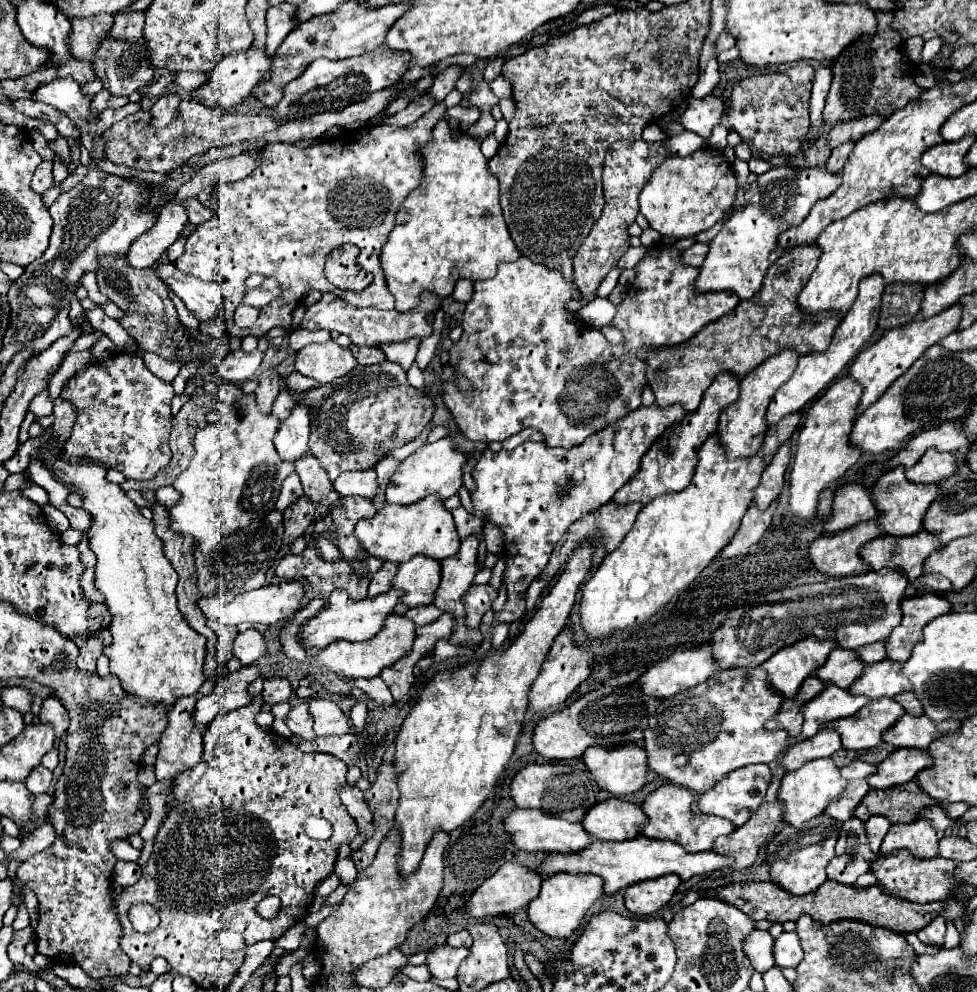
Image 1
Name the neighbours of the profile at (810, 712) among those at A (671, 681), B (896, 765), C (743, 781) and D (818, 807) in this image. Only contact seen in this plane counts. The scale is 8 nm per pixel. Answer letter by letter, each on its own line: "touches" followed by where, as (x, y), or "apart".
A: apart
B: apart
C: apart
D: apart

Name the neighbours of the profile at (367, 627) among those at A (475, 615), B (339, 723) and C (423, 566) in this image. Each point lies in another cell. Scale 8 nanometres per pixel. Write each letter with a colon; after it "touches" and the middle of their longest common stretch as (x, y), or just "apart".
A: apart
B: apart
C: touches (398, 590)

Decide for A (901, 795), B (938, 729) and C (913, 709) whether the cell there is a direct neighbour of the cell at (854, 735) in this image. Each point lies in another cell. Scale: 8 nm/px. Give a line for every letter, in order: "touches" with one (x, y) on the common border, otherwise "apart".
A: apart
B: touches (890, 727)
C: touches (899, 705)

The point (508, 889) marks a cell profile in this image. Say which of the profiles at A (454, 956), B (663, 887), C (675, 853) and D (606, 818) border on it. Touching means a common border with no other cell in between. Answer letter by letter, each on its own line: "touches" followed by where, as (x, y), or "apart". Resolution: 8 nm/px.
A: apart
B: apart
C: touches (539, 874)
D: apart

